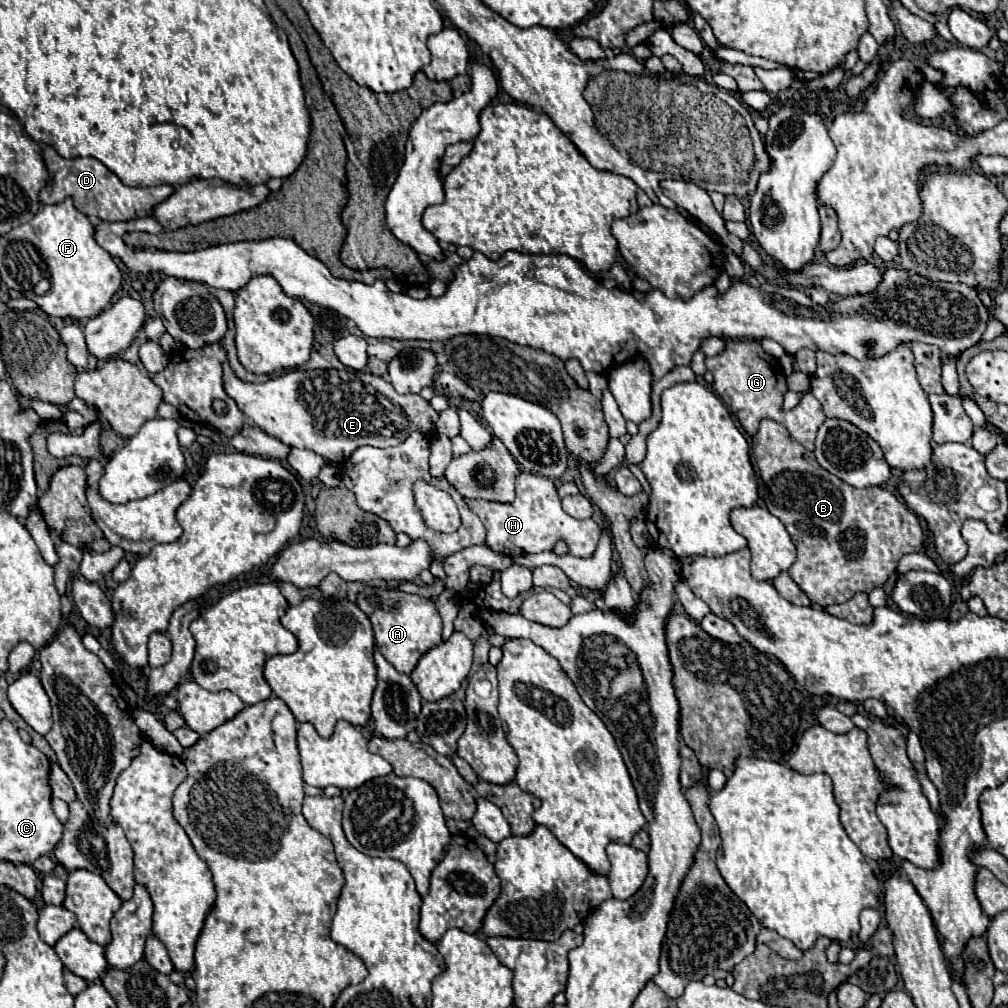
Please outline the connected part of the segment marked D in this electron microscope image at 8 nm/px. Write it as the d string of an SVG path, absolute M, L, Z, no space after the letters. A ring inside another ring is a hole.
M46 147L42 157L48 167L50 179L48 179L46 187L40 191L40 201L46 205L52 205L52 203L62 203L66 197L72 197L74 203L78 205L78 209L84 209L84 213L88 213L92 217L100 217L104 221L132 221L132 219L148 217L148 215L152 215L152 211L158 203L166 201L174 193L172 185L128 187L94 157L64 159L56 153L54 147ZM82 201L88 201L88 203L82 205Z

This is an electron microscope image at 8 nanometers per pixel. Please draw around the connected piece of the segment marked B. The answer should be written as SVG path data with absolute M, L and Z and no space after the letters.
M764 419L760 423L758 433L752 437L752 453L756 457L756 465L760 469L760 477L770 491L768 511L776 515L790 533L798 557L796 563L790 567L788 575L792 581L808 595L808 599L820 607L846 603L858 591L870 593L872 589L884 585L896 575L896 563L906 553L916 553L924 545L924 533L916 519L916 515L900 503L888 489L884 487L864 487L856 489L836 475L822 469L812 451L804 449L796 443L788 429L776 421Z

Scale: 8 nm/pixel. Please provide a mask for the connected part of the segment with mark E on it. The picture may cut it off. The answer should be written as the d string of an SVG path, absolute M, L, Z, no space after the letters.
M224 363L224 387L226 393L236 401L238 409L252 419L268 435L280 439L282 443L298 449L310 449L330 461L342 463L346 461L358 447L394 447L406 441L406 437L414 431L420 431L426 437L436 433L438 413L430 407L426 399L420 395L400 395L394 387L372 373L366 371L338 371L338 369L316 369L316 371L288 371L280 377L274 377L266 383L244 383L240 381L228 363Z

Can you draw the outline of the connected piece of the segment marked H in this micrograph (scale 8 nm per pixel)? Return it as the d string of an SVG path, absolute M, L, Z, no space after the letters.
M520 471L516 477L516 499L514 503L494 503L486 499L464 499L468 509L476 513L484 527L486 527L486 547L492 551L498 551L502 555L514 557L514 555L526 555L526 553L542 553L553 551L558 541L564 541L568 545L568 555L588 559L592 557L600 527L592 519L578 521L562 511L561 501L554 481L548 477L532 475L526 471Z

